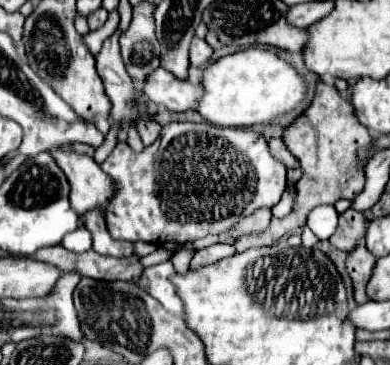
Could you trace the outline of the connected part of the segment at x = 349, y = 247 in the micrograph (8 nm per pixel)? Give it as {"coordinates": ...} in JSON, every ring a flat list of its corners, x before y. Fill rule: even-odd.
{"coordinates":[[348,208,344,214,340,214,338,230,330,238,330,242,344,252,352,252,358,246,358,240,366,236,366,226,368,226,366,216,362,212]]}

